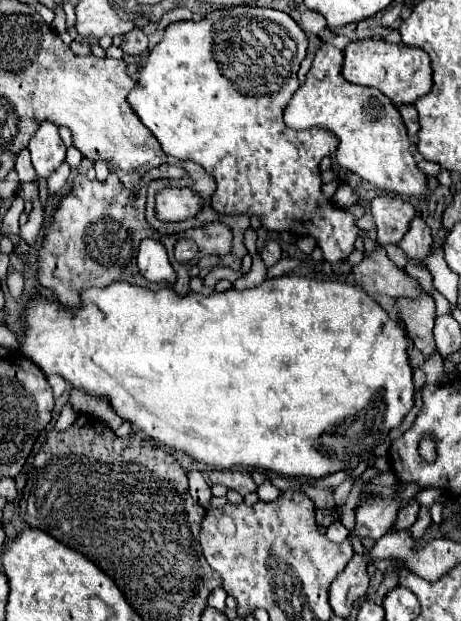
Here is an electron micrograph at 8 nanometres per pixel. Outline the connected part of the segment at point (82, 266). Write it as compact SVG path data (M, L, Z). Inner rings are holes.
M165 164L155 170L149 170L143 176L141 190L135 198L125 190L125 186L119 182L117 174L111 172L105 182L99 180L87 180L85 176L75 176L73 188L69 196L63 200L59 210L55 212L53 224L45 228L45 240L43 248L39 252L39 282L59 296L59 302L67 308L79 308L81 306L81 292L87 288L105 288L113 282L127 282L133 286L149 288L149 290L161 290L171 288L179 296L185 296L189 292L189 274L187 268L191 264L179 264L173 256L173 244L179 238L163 236L157 230L149 226L145 220L145 186L149 186L151 180L157 180L159 176L167 176L167 180L179 180L187 172L175 164ZM143 238L155 238L159 242L165 240L165 248L169 252L169 260L177 272L177 282L173 286L163 286L157 282L149 282L139 274L137 268L137 252L139 242Z

